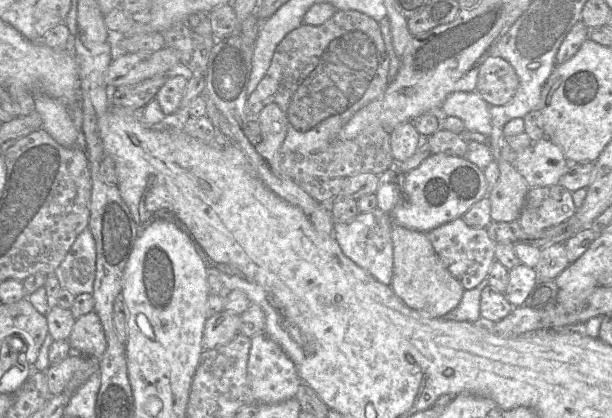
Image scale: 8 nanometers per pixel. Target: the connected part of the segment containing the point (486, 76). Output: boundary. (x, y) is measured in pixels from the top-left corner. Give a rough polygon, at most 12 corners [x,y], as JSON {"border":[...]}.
{"border":[[489,55],[475,92],[489,105],[508,104],[519,78],[509,62]]}

